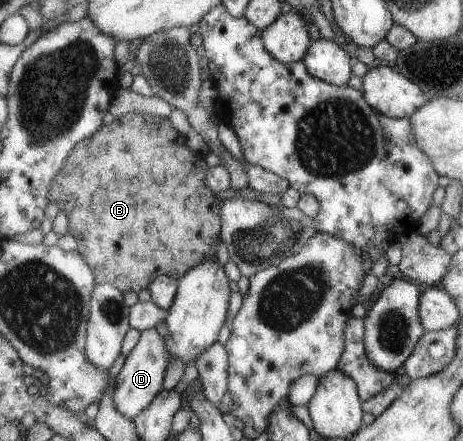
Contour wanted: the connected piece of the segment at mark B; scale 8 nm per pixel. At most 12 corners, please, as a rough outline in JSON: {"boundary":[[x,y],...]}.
{"boundary":[[169,118],[71,152],[49,200],[126,293],[217,260],[223,200]]}

